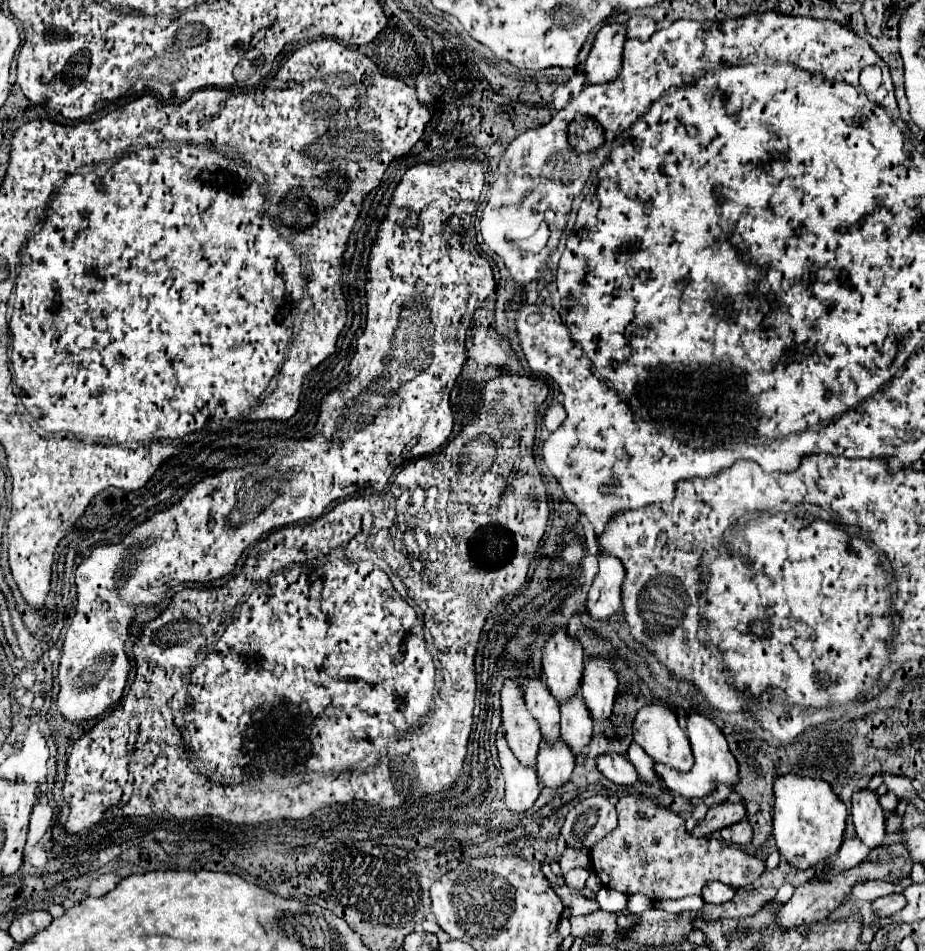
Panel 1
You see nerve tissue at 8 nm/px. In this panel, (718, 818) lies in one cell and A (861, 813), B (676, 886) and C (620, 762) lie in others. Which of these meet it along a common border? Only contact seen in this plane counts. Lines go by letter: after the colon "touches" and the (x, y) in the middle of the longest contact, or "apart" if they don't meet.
A: apart
B: touches (701, 836)
C: apart

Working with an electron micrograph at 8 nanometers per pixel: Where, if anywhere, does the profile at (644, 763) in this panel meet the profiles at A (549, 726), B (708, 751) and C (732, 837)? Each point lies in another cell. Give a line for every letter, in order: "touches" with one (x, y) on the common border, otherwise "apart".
A: apart
B: touches (657, 774)
C: apart

